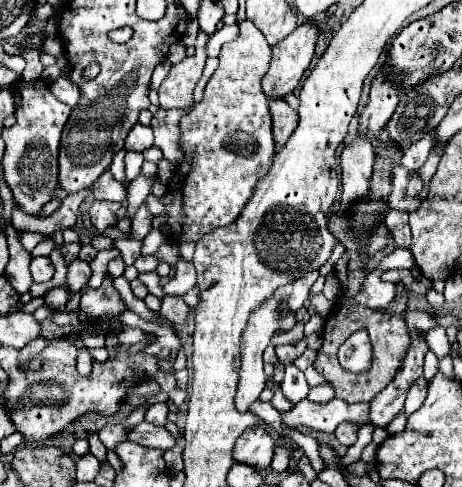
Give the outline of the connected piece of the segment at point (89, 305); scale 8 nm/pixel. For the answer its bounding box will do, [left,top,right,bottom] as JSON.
[79,276,127,322]

